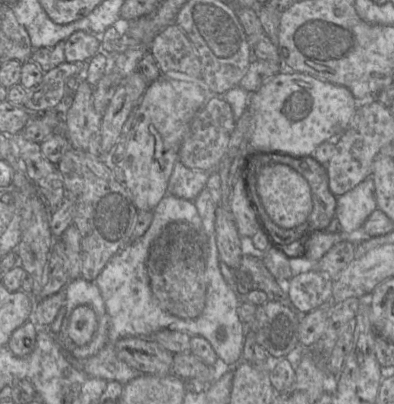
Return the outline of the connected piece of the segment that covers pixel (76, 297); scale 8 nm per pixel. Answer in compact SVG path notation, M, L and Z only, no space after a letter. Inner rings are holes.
M83 277L76 278L66 285L65 293L67 310L61 325L60 336L64 348L72 353L76 345L68 336L68 324L74 309L81 305L90 306L97 317L97 329L101 317L105 316L107 311L100 290L95 282L87 281Z

